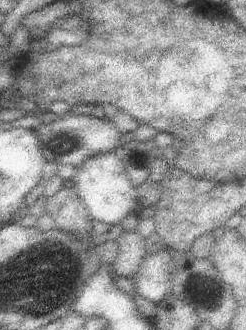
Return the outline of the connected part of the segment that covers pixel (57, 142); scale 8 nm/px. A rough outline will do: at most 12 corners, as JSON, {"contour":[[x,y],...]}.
{"contour":[[66,113],[34,131],[44,161],[80,167],[113,151],[106,118]]}

